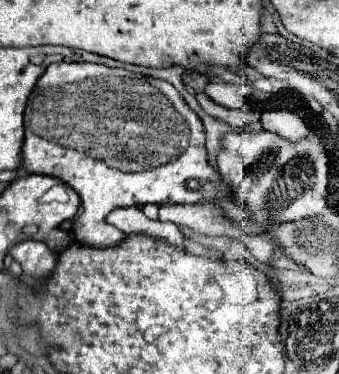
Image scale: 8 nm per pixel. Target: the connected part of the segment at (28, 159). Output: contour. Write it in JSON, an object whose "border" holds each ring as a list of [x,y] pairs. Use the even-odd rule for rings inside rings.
{"border":[[[51,63],[45,73],[39,77],[33,93],[29,95],[27,101],[27,109],[25,109],[25,143],[23,143],[23,167],[29,173],[41,173],[41,175],[49,175],[49,177],[57,177],[61,181],[65,181],[69,187],[75,189],[75,193],[81,197],[83,201],[83,215],[75,221],[75,233],[77,239],[91,245],[91,247],[113,247],[117,243],[121,243],[125,234],[117,228],[109,225],[105,221],[105,215],[117,207],[133,207],[133,205],[147,205],[147,203],[213,203],[217,195],[225,195],[225,193],[211,193],[211,177],[197,177],[197,155],[205,153],[205,129],[201,119],[197,117],[195,111],[189,109],[189,105],[183,101],[183,97],[175,91],[175,87],[163,79],[153,79],[147,75],[139,75],[139,73],[131,73],[127,69],[109,69],[105,65],[95,65],[95,63]],[[189,179],[197,179],[199,181],[199,189],[191,191],[185,187],[185,183]]]}

